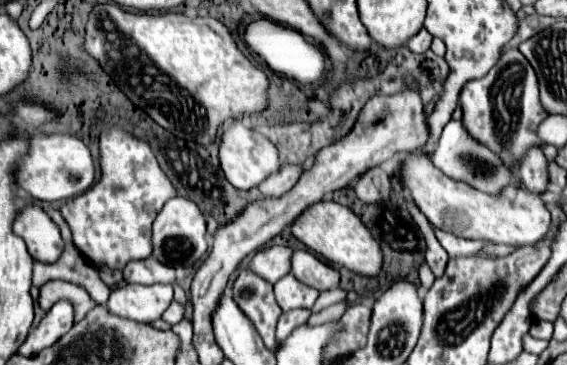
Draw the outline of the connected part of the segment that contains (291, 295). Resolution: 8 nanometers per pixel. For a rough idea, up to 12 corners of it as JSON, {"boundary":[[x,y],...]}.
{"boundary":[[290,273],[274,283],[284,313],[311,309],[319,291],[298,283]]}

